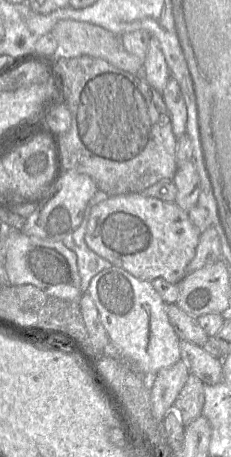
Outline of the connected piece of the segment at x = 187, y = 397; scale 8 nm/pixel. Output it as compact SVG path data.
M189 374L173 406L184 427L202 415L204 399L203 382Z

